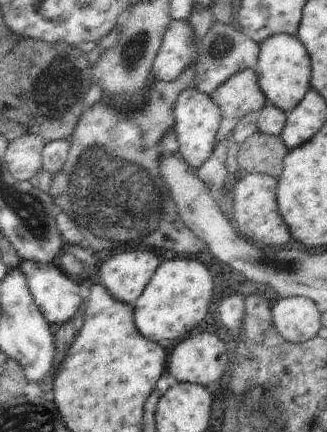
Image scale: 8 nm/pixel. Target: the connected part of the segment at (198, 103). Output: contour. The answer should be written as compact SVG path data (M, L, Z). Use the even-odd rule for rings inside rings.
M187 88L180 93L176 101L174 116L173 130L176 133L179 154L191 169L198 170L217 147L215 136L221 123L220 109L212 102L210 96L198 92L195 88Z

